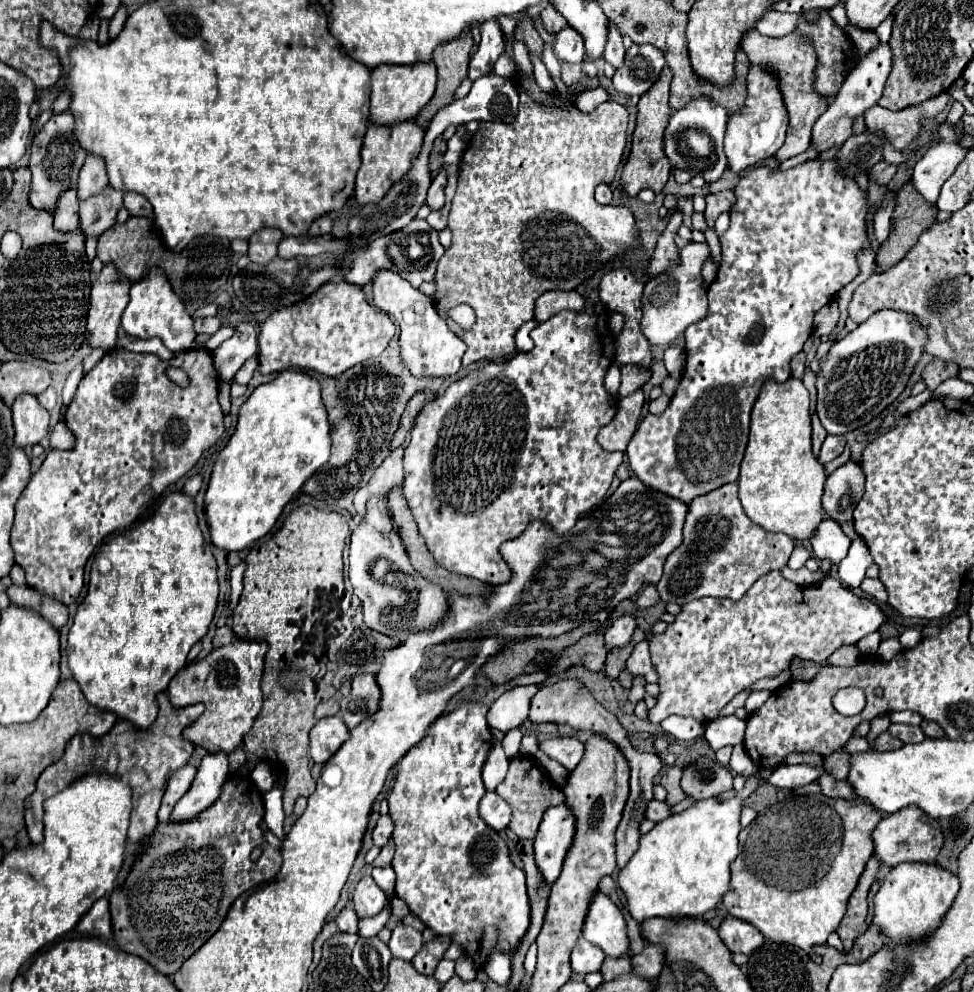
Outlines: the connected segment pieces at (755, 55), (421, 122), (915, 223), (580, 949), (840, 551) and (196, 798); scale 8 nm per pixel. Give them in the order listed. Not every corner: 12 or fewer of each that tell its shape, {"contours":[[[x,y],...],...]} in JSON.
{"contours":[[[798,36],[742,38],[748,60],[778,80],[788,110],[784,162],[810,146],[824,102],[816,54]],[[472,34],[434,52],[438,84],[416,124],[426,130],[440,108],[454,102],[468,76]],[[906,182],[898,190],[894,226],[876,252],[886,270],[898,264],[918,236],[936,222]],[[580,938],[572,950],[578,976],[600,972],[606,954]],[[832,518],[818,526],[812,542],[816,558],[840,564],[848,536]],[[224,752],[206,754],[170,822],[212,806],[228,774]]]}

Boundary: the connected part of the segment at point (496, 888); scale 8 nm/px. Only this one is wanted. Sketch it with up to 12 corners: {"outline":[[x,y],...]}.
{"outline":[[488,706],[440,716],[388,796],[396,896],[484,970],[530,928],[478,816]]}

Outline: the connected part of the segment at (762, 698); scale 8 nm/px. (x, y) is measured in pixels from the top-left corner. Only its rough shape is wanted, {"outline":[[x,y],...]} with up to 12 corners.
{"outline":[[756,690],[746,700],[748,714],[756,712],[770,698],[768,690]]}

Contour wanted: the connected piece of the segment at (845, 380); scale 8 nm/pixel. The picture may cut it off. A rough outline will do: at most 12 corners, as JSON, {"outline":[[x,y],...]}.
{"outline":[[880,310],[820,362],[828,434],[866,426],[904,392],[926,344]]}

